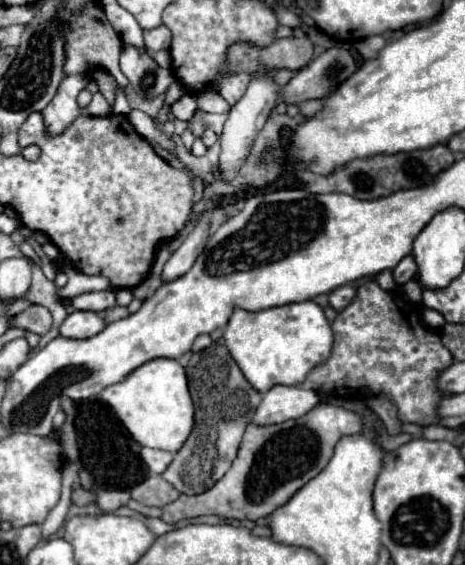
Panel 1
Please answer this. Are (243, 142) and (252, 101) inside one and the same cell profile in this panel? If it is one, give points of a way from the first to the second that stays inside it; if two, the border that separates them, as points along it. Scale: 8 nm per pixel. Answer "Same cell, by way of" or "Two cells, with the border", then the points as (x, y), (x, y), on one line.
Same cell, by way of (241, 141)

